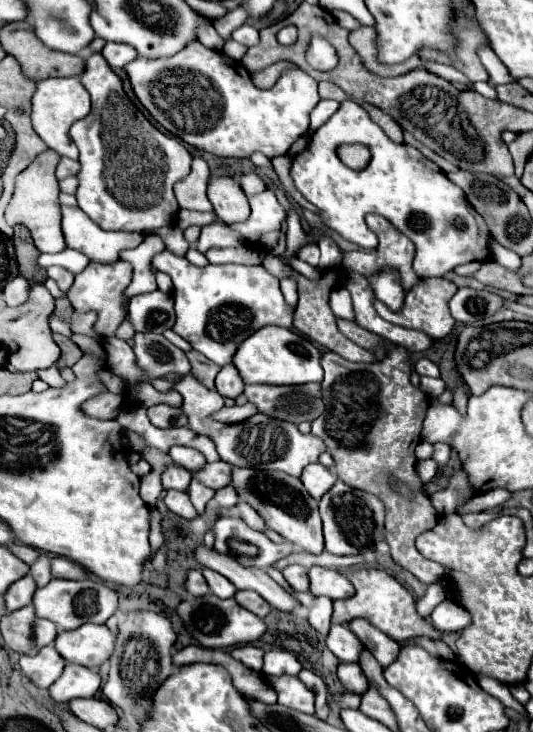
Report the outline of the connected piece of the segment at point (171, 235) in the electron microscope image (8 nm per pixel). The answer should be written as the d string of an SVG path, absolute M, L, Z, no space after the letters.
M170 226L170 228L156 228L154 234L158 234L164 240L165 247L172 252L176 252L178 256L184 256L190 248L190 244L184 240L184 232L178 226Z

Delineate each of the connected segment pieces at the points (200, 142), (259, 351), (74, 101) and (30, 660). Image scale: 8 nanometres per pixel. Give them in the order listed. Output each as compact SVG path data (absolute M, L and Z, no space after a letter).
M200 42L188 44L182 52L170 58L136 58L124 70L128 72L134 94L156 122L160 122L172 136L180 138L182 142L216 156L250 158L254 152L262 152L268 158L284 156L290 146L308 132L310 112L320 102L318 82L306 72L286 70L270 90L262 90L254 86L248 70L240 62L230 60L224 52L210 50Z
M278 326L260 328L260 332L248 336L234 354L234 366L244 384L306 384L322 380L318 348L306 336Z
M78 76L46 78L46 80L38 82L36 94L32 96L32 126L34 126L36 134L46 142L48 148L60 152L62 156L78 158L78 148L70 140L68 130L76 120L86 118L88 114L90 114L90 96L88 96L86 88L80 84Z
M50 644L42 648L36 656L26 656L26 654L20 656L20 666L22 666L22 672L38 688L48 688L50 684L54 684L54 680L58 680L58 676L62 676L66 662L62 660L54 644Z

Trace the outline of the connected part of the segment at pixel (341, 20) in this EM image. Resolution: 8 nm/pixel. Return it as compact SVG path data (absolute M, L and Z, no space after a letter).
M334 10L332 12L334 14L334 18L338 20L338 24L342 26L342 28L346 28L346 30L356 30L356 28L360 28L362 24L354 18L354 16L350 16L348 12L340 12L340 10Z

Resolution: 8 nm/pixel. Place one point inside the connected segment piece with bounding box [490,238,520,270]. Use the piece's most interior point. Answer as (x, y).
(503, 256)

